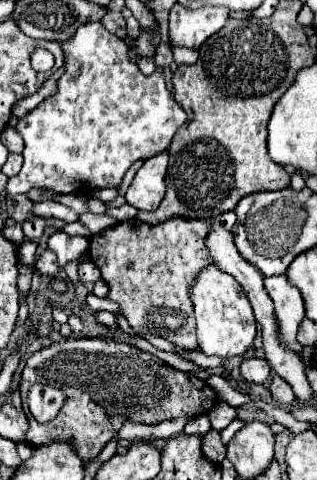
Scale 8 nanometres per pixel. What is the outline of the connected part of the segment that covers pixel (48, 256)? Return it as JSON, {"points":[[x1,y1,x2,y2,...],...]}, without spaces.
{"points":[[45,249,39,257,37,257,37,271,43,273,43,275,49,275,49,277,55,277,57,271,59,271,59,265,57,265,57,259,55,259,55,253,51,249]]}

